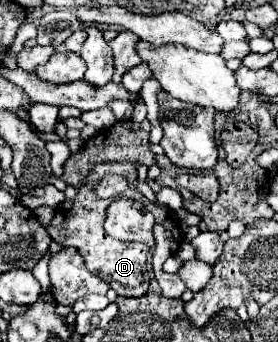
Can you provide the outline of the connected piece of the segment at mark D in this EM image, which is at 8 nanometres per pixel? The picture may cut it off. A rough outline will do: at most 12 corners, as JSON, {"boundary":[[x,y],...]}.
{"boundary":[[79,185],[47,233],[121,297],[147,293],[147,245],[103,229],[109,199]]}

